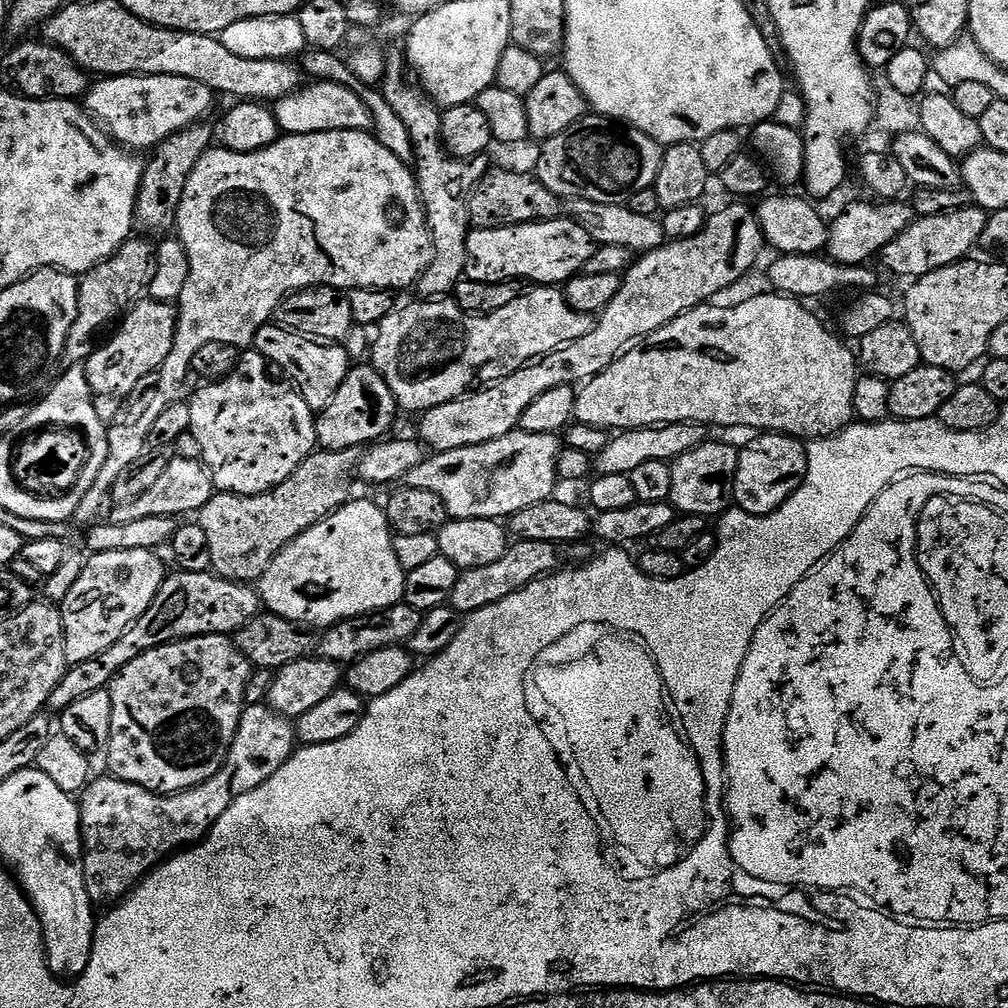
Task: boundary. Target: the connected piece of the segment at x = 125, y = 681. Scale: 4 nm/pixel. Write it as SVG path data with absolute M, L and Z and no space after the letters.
M191 636L185 640L176 640L172 644L163 644L154 650L146 650L146 654L138 654L138 658L134 658L134 662L126 662L126 666L122 666L120 673L107 687L110 702L114 702L114 715L110 717L110 742L106 749L107 771L119 780L137 784L160 796L173 796L176 792L185 792L214 778L214 774L218 774L218 770L222 770L230 746L238 734L240 719L246 707L244 703L246 682L250 682L253 671L254 665L248 661L246 654L242 654L242 650L236 645L232 636Z

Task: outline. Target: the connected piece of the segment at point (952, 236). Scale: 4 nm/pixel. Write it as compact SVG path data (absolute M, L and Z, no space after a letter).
M975 206L954 209L953 212L934 214L930 217L916 216L902 234L898 234L885 246L882 261L896 276L919 278L942 266L956 264L965 259L973 247L979 245L982 230L986 230L989 213Z

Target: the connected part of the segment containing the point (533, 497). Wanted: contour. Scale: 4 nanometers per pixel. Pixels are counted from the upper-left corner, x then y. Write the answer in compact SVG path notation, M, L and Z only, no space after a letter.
M517 430L478 446L429 455L410 470L406 484L438 494L438 498L446 502L446 510L453 520L486 518L503 521L526 510L526 506L538 506L538 502L553 499L561 451L562 440L555 432L530 434Z

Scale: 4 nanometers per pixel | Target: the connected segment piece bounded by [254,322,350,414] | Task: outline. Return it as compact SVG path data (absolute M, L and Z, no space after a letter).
M275 322L262 325L254 341L255 351L259 352L269 365L276 367L277 364L289 376L287 379L314 414L324 412L326 406L334 402L334 394L338 394L342 382L346 382L350 361L344 347L343 343L321 342L304 335L303 332L293 332L291 328L285 328Z

